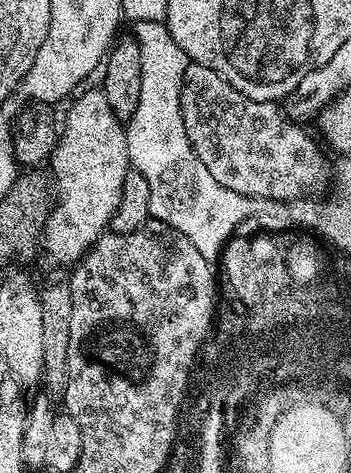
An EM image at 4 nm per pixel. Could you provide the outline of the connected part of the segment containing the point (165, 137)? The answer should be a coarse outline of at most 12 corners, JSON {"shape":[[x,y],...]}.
{"shape":[[137,22],[141,96],[125,123],[151,218],[218,263],[276,203],[213,180],[185,136],[189,65],[163,22]]}

